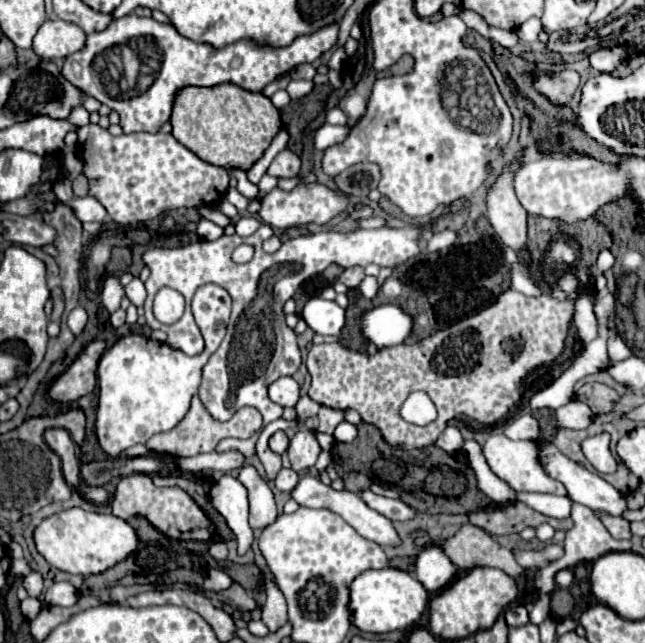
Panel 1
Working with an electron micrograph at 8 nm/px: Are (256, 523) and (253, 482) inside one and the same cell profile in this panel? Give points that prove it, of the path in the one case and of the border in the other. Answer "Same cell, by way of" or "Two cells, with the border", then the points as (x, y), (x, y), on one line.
Same cell, by way of (261, 486)

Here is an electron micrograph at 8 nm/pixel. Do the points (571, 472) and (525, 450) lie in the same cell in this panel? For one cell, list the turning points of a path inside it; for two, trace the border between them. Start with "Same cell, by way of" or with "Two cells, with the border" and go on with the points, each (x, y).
Two cells, with the border (536, 441), (539, 450), (538, 458), (544, 472), (550, 478), (561, 482), (566, 487), (567, 495)

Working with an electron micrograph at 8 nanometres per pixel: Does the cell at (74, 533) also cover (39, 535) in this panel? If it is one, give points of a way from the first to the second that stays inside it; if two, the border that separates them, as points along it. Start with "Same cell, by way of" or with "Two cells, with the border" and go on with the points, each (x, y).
Same cell, by way of (56, 541)

